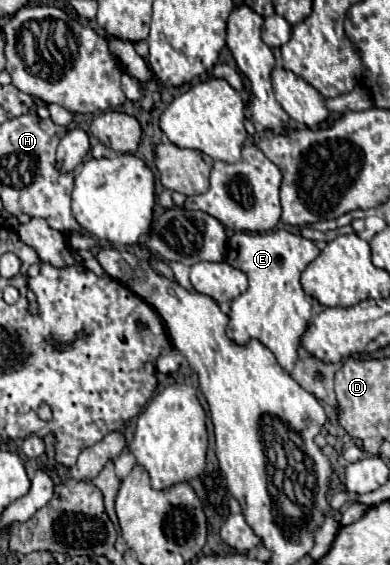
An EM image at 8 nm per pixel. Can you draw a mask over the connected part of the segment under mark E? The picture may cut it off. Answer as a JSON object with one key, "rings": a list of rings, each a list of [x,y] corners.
{"rings":[[[274,230],[268,234],[236,232],[228,240],[226,262],[248,276],[248,290],[230,304],[228,338],[240,346],[250,340],[260,340],[262,346],[276,356],[278,364],[290,372],[298,360],[300,338],[312,316],[312,298],[304,294],[300,274],[318,254],[320,250],[314,242],[286,230]]]}

